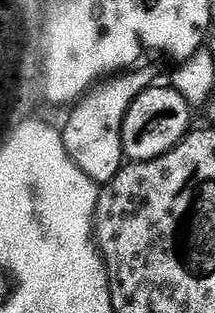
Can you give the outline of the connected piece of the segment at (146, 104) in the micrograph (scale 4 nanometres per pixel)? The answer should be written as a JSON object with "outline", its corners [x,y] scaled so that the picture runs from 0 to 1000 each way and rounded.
{"outline":[[[688,272],[651,294],[651,304],[619,319],[614,339],[572,390],[572,502],[609,518],[707,518],[744,505],[753,492],[781,492],[814,476],[856,441],[870,438],[888,403],[888,364],[898,345],[860,316],[823,297],[791,272],[716,275]]]}

